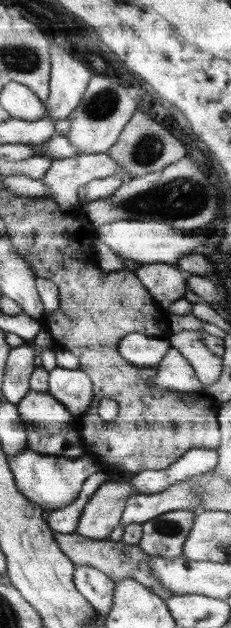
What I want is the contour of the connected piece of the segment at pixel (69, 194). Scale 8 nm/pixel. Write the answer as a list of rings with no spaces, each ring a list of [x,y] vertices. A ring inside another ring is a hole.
[[[80,153],[72,157],[52,159],[50,168],[42,181],[52,192],[52,198],[61,210],[79,208],[78,190],[97,178],[122,175],[123,181],[130,180],[122,174],[122,168],[107,153]]]

